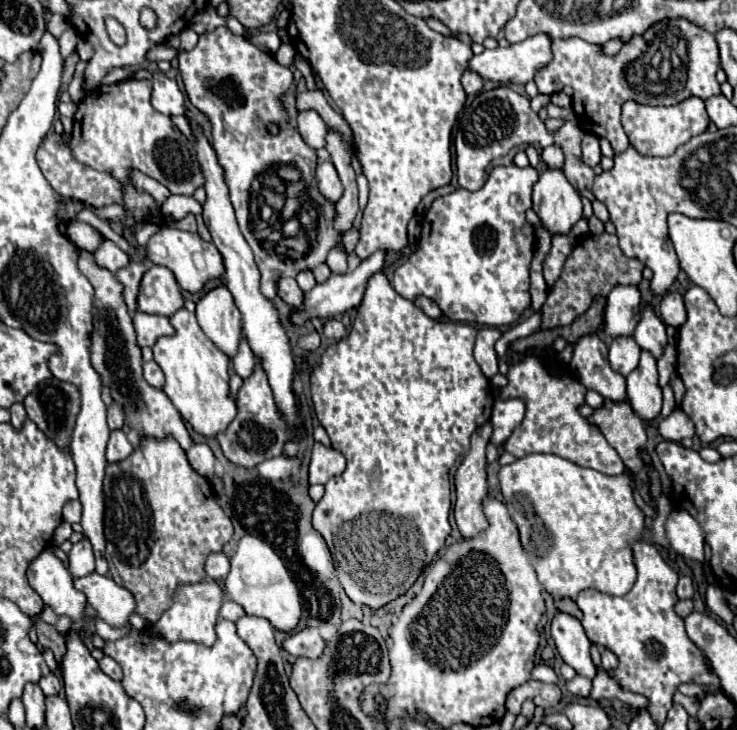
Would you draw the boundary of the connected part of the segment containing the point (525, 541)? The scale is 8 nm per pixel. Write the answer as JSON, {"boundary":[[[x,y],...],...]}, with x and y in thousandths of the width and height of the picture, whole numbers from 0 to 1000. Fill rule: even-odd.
{"boundary":[[[719,622],[697,636],[681,638],[676,652],[687,696],[706,726],[706,742],[719,762],[738,808],[752,822],[782,822],[784,811],[795,805],[828,816],[847,816],[860,803],[863,775],[858,745],[871,740],[874,704],[858,682],[858,658],[849,647],[841,652],[822,652],[752,622]]]}

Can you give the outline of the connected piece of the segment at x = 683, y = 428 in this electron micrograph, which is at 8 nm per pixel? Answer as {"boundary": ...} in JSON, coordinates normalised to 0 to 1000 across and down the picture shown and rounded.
{"boundary":[[[915,559],[915,564],[909,570],[896,573],[893,592],[901,603],[923,605],[925,600],[939,600],[942,597],[942,584],[939,584],[936,573],[931,578],[923,578],[923,559]]]}

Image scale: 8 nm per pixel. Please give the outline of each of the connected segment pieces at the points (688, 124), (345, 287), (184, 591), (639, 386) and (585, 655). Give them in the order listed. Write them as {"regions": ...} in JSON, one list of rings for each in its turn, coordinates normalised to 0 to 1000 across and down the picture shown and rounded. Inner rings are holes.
{"regions":[[[[931,134],[928,140],[917,142],[917,145],[868,145],[863,140],[849,140],[847,148],[844,148],[844,173],[847,173],[847,181],[855,192],[855,197],[868,208],[868,211],[877,211],[877,214],[909,214],[923,197],[934,195],[939,186],[947,186],[953,181],[961,178],[963,173],[963,162],[961,162],[961,153],[958,153],[958,145],[955,145],[955,137],[953,134]]],[[[510,342],[502,353],[491,356],[483,370],[469,373],[469,375],[450,375],[442,386],[429,389],[421,400],[412,403],[412,408],[415,408],[412,411],[412,419],[407,425],[399,425],[399,430],[393,433],[393,438],[399,444],[412,444],[412,438],[421,436],[421,433],[431,433],[431,436],[437,436],[437,433],[459,433],[459,430],[467,430],[475,422],[488,419],[491,405],[494,405],[494,397],[497,397],[497,389],[499,389],[499,384],[510,373],[518,373],[518,367],[524,362],[524,348],[526,348],[524,342]]],[[[277,795],[269,800],[250,800],[236,814],[236,827],[206,855],[206,863],[228,879],[261,877],[277,885],[288,885],[293,877],[290,858],[296,852],[296,836],[301,830],[304,811],[290,795]]],[[[870,479],[866,503],[849,516],[851,549],[871,575],[887,575],[897,564],[900,542],[893,529],[891,496]]],[[[754,838],[749,849],[749,877],[754,882],[754,890],[760,901],[782,918],[782,923],[806,929],[809,926],[809,912],[801,901],[801,877],[792,868],[792,860],[787,849],[779,844]]]]}

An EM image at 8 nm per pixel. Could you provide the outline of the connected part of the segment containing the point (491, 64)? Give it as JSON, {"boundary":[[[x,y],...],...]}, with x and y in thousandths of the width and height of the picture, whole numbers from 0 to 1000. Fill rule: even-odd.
{"boundary":[[[725,47],[722,52],[714,52],[711,58],[700,58],[687,66],[657,68],[654,74],[640,77],[635,85],[635,96],[651,101],[657,110],[668,110],[678,115],[714,115],[725,107],[727,96],[741,90],[746,82],[749,82],[746,52],[741,47]]]}

